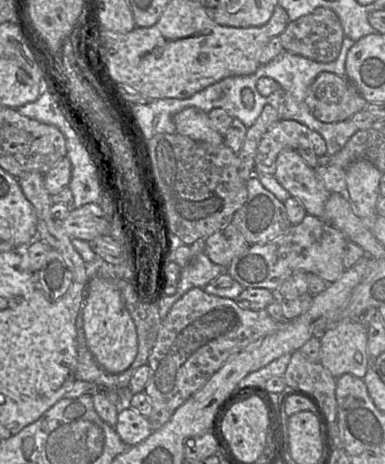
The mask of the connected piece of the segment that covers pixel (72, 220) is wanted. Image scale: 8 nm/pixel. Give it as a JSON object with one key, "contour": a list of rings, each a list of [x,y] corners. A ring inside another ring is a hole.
{"contour":[[[89,203],[73,209],[60,222],[60,227],[71,239],[77,238],[88,242],[110,233],[110,222],[98,203]]]}

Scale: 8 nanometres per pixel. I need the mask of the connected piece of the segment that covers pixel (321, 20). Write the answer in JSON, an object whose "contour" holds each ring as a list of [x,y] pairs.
{"contour":[[[318,7],[290,21],[279,38],[284,50],[316,62],[329,63],[338,58],[345,33],[332,10]]]}

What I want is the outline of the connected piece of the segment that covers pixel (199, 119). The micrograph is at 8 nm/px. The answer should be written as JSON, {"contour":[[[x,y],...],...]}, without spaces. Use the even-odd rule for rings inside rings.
{"contour":[[[188,107],[174,115],[176,133],[214,146],[224,144],[223,136],[212,126],[209,116],[196,107]]]}

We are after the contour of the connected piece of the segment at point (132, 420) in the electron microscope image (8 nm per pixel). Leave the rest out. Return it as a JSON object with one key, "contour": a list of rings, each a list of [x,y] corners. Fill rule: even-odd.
{"contour":[[[124,408],[118,413],[114,429],[129,446],[143,442],[153,432],[148,418],[133,408]]]}

